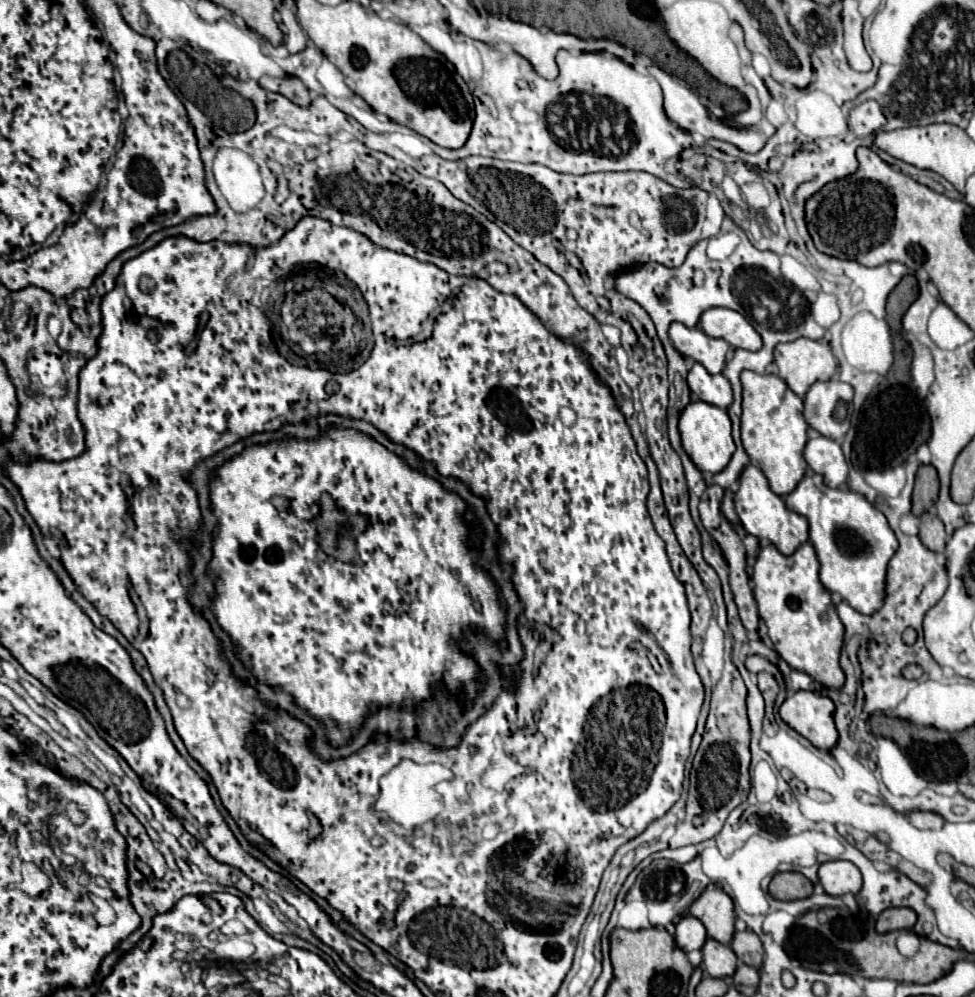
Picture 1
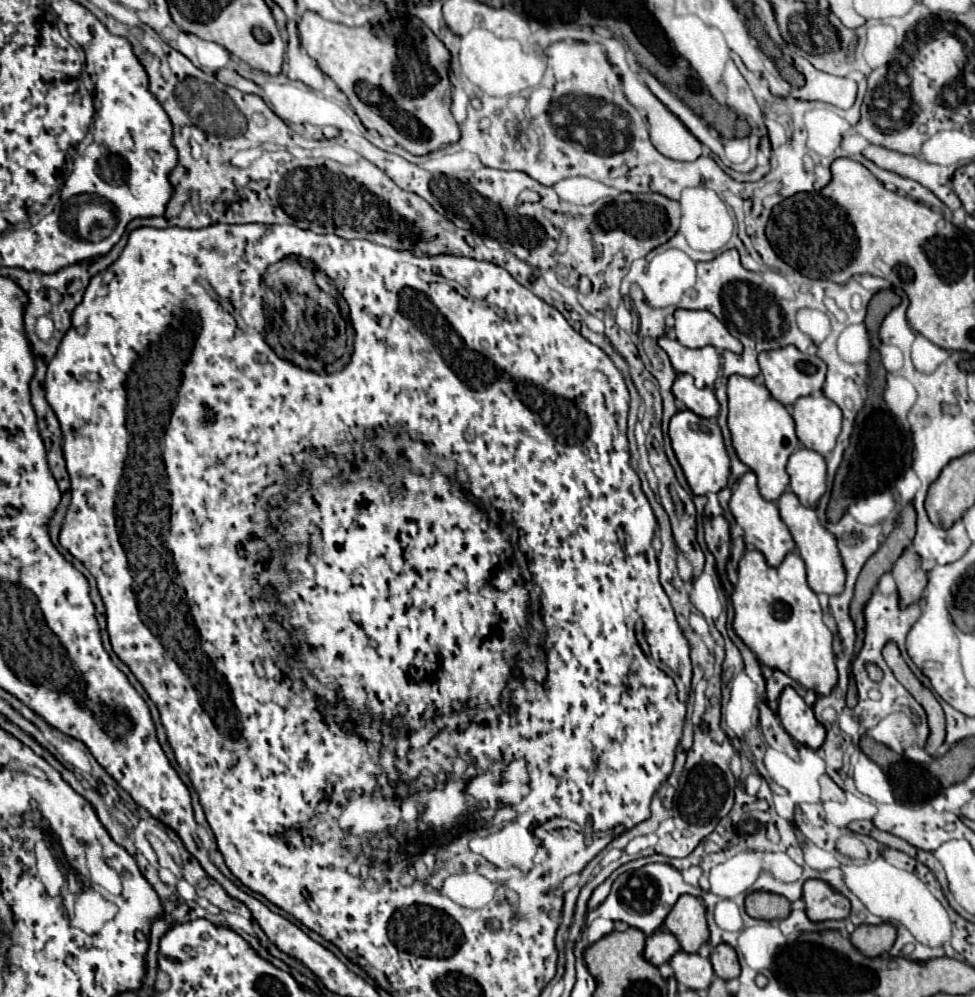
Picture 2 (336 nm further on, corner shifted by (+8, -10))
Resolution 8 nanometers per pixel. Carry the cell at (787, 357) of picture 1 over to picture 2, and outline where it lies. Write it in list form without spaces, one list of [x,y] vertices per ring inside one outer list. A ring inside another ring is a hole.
[[[786,346],[780,350],[762,352],[758,356],[758,364],[760,364],[762,376],[764,376],[766,388],[784,406],[794,404],[802,396],[810,396],[810,394],[822,390],[824,376],[826,376],[826,364],[818,356],[808,356],[808,354],[800,352],[796,346]]]

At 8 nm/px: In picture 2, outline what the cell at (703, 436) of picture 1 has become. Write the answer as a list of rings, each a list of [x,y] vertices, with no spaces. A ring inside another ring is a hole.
[[[684,410],[672,416],[668,434],[670,434],[672,450],[678,458],[678,464],[682,466],[688,486],[692,488],[694,494],[702,496],[702,494],[720,492],[722,488],[726,488],[726,482],[730,476],[730,458],[724,448],[720,426],[714,420],[708,420],[690,410]]]

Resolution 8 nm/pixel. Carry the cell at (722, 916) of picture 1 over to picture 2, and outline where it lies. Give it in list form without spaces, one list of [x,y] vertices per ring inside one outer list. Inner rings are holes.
[[[680,896],[670,914],[664,920],[668,932],[672,932],[684,952],[698,952],[708,940],[710,932],[706,926],[706,908],[696,896]]]

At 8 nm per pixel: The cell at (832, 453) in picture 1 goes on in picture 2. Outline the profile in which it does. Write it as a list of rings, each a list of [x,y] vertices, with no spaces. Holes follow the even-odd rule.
[[[808,448],[796,450],[788,460],[790,490],[804,506],[814,506],[826,492],[826,462]]]

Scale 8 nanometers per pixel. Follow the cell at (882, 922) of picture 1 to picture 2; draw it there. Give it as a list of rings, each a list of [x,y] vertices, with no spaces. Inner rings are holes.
[[[880,924],[880,926],[858,926],[850,934],[850,942],[854,948],[858,948],[864,956],[876,958],[884,956],[896,940],[896,928],[892,924]]]

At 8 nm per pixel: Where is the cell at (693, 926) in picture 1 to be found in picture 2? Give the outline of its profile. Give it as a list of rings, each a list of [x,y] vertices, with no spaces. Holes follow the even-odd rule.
[[[660,930],[660,932],[654,932],[652,936],[646,938],[644,958],[650,964],[660,966],[660,964],[668,962],[670,956],[674,956],[674,952],[678,952],[678,950],[680,950],[680,944],[678,944],[676,936],[666,932],[666,930]]]

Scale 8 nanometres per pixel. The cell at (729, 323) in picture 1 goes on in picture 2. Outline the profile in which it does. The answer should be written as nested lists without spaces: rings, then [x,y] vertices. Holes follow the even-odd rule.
[[[676,310],[674,330],[682,346],[704,348],[714,346],[720,350],[730,350],[734,354],[742,352],[742,344],[726,330],[726,326],[712,312],[696,310]]]

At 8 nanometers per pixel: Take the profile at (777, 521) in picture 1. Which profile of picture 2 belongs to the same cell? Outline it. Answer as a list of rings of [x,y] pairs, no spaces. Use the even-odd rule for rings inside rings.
[[[746,472],[746,474],[740,478],[738,486],[732,490],[730,512],[734,514],[736,522],[738,522],[740,528],[744,530],[744,540],[746,540],[748,544],[754,544],[756,550],[760,550],[760,552],[764,554],[764,558],[766,558],[766,562],[768,562],[770,566],[778,566],[778,564],[784,560],[784,556],[794,550],[796,544],[794,544],[790,532],[788,532],[786,524],[782,522],[782,518],[780,518],[780,514],[778,514],[778,508],[776,508],[772,502],[768,502],[768,500],[764,500],[764,498],[760,496],[758,486],[756,486],[756,474],[754,474],[754,472]]]

